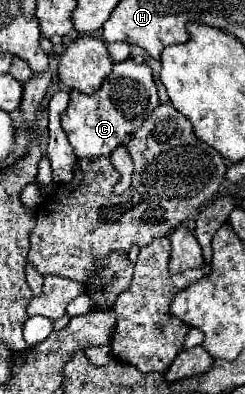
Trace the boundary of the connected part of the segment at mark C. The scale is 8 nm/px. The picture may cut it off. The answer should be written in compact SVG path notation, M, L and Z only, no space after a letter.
M132 60L114 64L110 78L106 78L96 94L86 95L72 90L69 97L68 108L62 114L62 130L80 160L110 158L110 154L126 144L158 106L152 70L146 64L134 64Z

